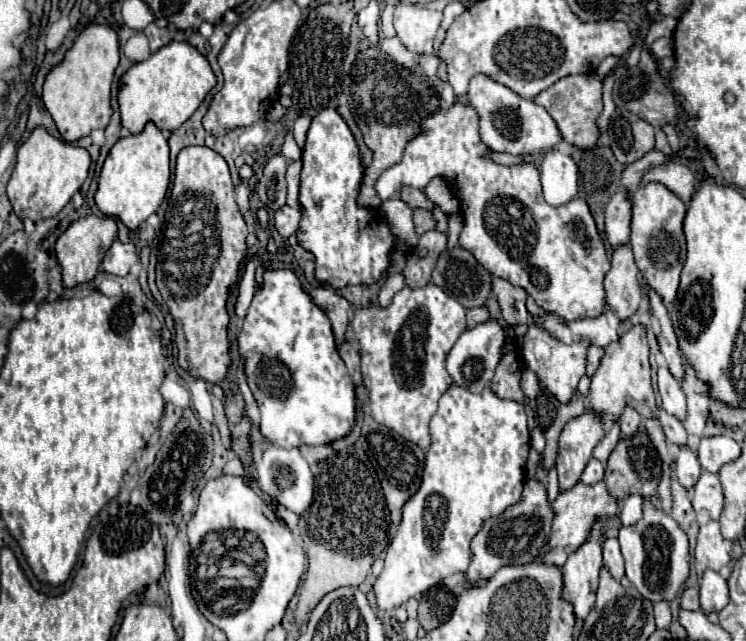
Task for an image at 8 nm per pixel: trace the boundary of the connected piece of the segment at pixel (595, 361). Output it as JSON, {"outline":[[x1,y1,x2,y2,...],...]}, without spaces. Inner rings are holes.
{"outline":[[588,346,588,356,586,356,586,374,588,376,594,376,598,364,600,364,600,358,604,356,604,350,598,348,598,346]]}

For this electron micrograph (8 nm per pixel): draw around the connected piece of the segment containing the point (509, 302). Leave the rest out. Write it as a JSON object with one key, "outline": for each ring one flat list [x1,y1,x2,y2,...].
{"outline":[[494,278,492,290,500,302,504,320,514,328,516,336,522,340,522,336,526,334,528,316,530,316,526,310,526,296,528,294,522,288,516,288,508,280,502,280,502,278]]}

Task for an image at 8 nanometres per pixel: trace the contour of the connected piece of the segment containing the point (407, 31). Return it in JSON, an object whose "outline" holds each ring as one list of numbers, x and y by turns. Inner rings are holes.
{"outline":[[398,4,394,12,394,28,400,42,418,54,432,54,434,36,442,22,442,12,420,8,416,4]]}

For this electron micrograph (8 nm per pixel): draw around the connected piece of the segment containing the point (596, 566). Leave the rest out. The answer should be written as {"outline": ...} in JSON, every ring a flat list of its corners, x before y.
{"outline":[[596,520,588,540,574,550,562,566,564,598,574,604,574,612,582,620,588,616,596,600,598,572,602,568,602,536,604,520]]}

